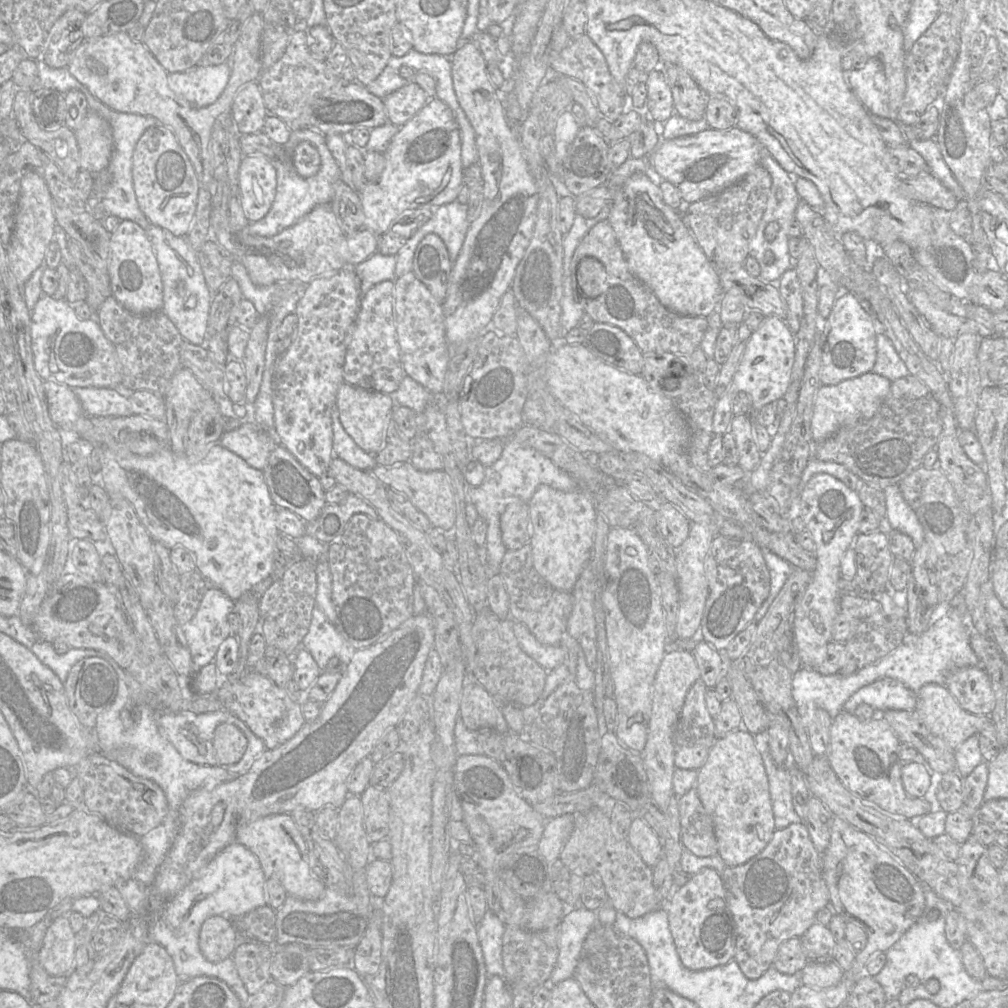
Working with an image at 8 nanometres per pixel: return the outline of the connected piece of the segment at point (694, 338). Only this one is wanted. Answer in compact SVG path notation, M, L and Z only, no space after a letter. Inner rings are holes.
M608 219L601 220L595 224L582 239L574 251L570 263L570 272L573 297L576 302L581 304L585 314L588 314L595 322L609 323L621 328L635 341L644 355L670 352L689 356L700 346L704 333L708 327L707 317L680 315L663 306L655 294L629 270L623 251ZM586 256L597 258L605 266L606 290L596 298L586 297L577 282L576 271L578 264L580 260Z

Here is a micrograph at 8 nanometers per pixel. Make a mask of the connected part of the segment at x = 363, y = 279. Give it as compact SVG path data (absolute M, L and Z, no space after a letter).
M376 251L368 259L355 265L354 270L360 279L362 295L380 282L394 281L396 263L397 255L383 255Z

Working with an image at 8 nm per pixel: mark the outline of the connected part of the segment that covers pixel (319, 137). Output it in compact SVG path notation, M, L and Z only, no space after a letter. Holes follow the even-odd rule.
M312 128L291 131L287 143L282 146L282 154L276 160L271 161L276 167L276 195L268 213L259 221L248 224L247 231L255 236L272 237L294 225L316 206L330 204L334 196L334 184L342 180L342 172L327 147L325 135ZM303 141L311 143L317 149L321 159L319 171L308 178L301 177L292 163L294 148Z

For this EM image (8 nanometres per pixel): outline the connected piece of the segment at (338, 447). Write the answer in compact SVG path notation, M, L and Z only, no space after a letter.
M336 405L332 408L332 429L332 449L334 456L363 471L371 471L377 466L375 455L371 455L362 450L345 431L341 424Z

